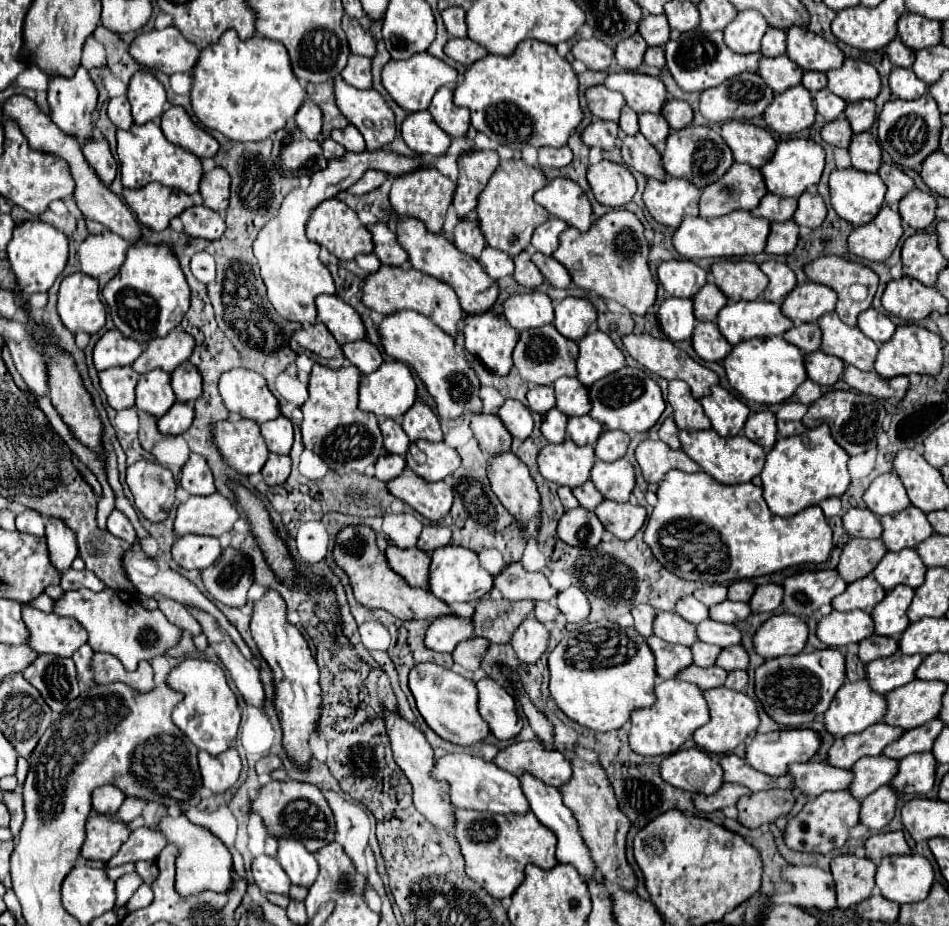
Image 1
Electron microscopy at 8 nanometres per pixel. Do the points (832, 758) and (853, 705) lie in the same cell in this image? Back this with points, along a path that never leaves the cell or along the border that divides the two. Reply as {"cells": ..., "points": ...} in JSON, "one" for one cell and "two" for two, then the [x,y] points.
{"cells":"two","points":[[836,739],[846,738],[851,734],[858,734],[859,732],[866,730],[867,726],[872,726],[877,724],[877,722],[883,721]]}

